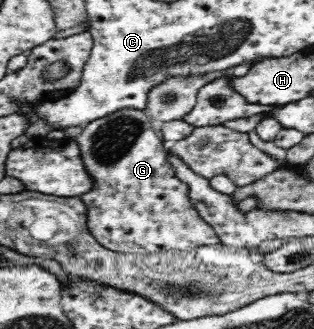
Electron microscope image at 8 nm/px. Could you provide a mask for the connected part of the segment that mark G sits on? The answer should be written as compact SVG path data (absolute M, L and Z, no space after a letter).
M121 108L84 126L76 140L80 157L92 178L90 192L80 196L87 205L87 229L107 250L123 254L155 254L155 252L183 252L199 246L221 244L211 226L195 211L188 197L188 186L175 176L168 162L166 142L156 123L143 110Z

